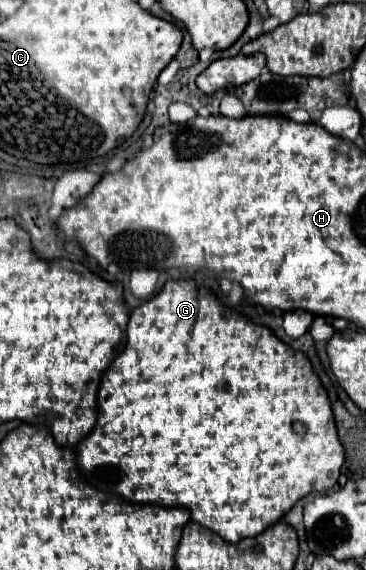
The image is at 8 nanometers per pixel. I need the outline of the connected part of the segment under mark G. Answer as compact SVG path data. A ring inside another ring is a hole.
M167 280L165 286L143 302L139 308L131 310L129 318L129 340L125 350L111 362L99 390L99 418L93 432L83 438L77 444L77 464L81 474L103 492L115 492L123 496L129 502L141 502L141 504L159 504L159 506L185 506L191 512L191 520L199 522L201 526L217 532L227 542L239 542L241 538L255 536L263 532L267 526L279 522L303 496L309 492L323 492L337 484L339 470L343 466L343 446L337 438L335 418L331 410L331 402L327 398L327 390L323 388L319 376L313 372L309 358L293 350L291 346L283 344L271 328L253 324L243 314L225 308L217 296L201 286L197 288L195 282L189 280ZM295 422L301 422L305 426L301 434L293 428Z

